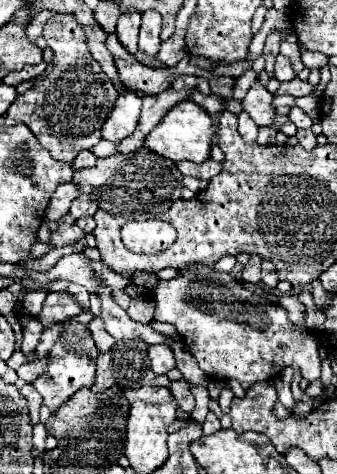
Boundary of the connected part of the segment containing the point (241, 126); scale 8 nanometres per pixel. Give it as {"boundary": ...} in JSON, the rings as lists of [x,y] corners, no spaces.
{"boundary":[[[246,112],[238,114],[238,134],[242,136],[244,142],[256,142],[258,126],[256,126],[256,122]]]}

